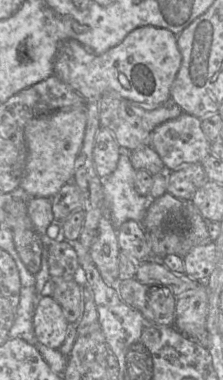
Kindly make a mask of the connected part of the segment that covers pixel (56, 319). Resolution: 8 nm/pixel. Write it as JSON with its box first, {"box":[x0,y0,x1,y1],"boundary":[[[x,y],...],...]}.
{"box":[34,295,71,349],"boundary":[[[42,295],[34,316],[34,332],[39,342],[51,349],[59,349],[71,324],[61,305],[50,295]]]}

